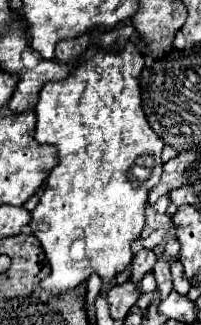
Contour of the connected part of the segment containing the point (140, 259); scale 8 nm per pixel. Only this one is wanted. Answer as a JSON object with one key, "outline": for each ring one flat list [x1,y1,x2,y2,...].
{"outline":[[150,249,138,251,134,255,134,259,132,259,132,275,130,275,130,281,132,283,140,283,142,277,152,271,154,263,156,263,156,253,154,251,150,251]]}

